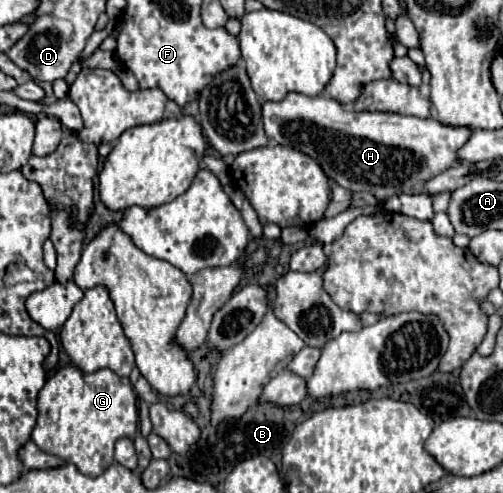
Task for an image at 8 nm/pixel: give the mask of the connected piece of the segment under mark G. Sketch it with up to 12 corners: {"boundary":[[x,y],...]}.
{"boundary":[[61,367],[31,439],[89,477],[133,437],[133,385]]}

